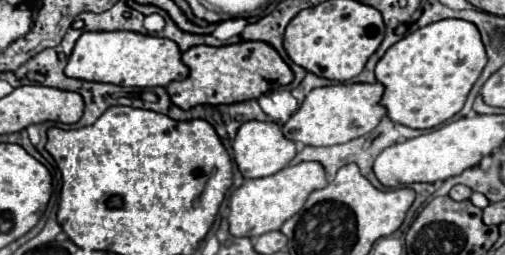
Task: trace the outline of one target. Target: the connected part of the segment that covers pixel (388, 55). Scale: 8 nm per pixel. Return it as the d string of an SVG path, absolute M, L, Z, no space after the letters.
M467 20L433 22L401 38L377 62L375 76L385 86L381 104L397 124L417 130L437 128L463 108L485 64L487 54L475 24Z

